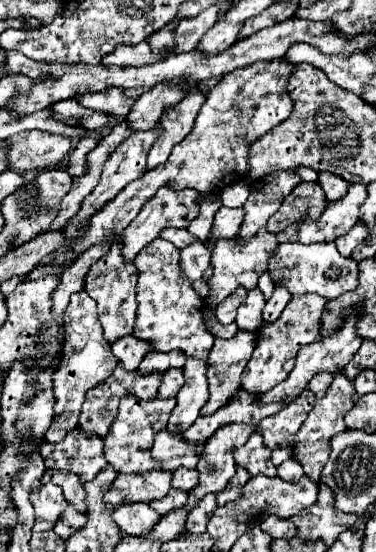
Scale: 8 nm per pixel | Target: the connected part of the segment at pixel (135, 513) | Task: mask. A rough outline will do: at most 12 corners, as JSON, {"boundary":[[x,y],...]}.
{"boundary":[[118,505],[112,513],[126,535],[144,535],[160,515],[146,505]]}

